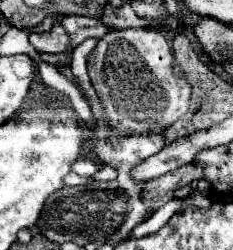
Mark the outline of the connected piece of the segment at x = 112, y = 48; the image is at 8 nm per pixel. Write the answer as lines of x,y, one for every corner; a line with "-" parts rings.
125,28
125,30
111,30
107,32
95,46
95,50
87,58
87,70
91,76
91,84
97,90
101,106
107,110
107,122
119,134
133,134
133,132
161,132
163,128
171,126
179,120
189,106
191,86
185,78
175,78
173,70
173,54
165,36
155,28

